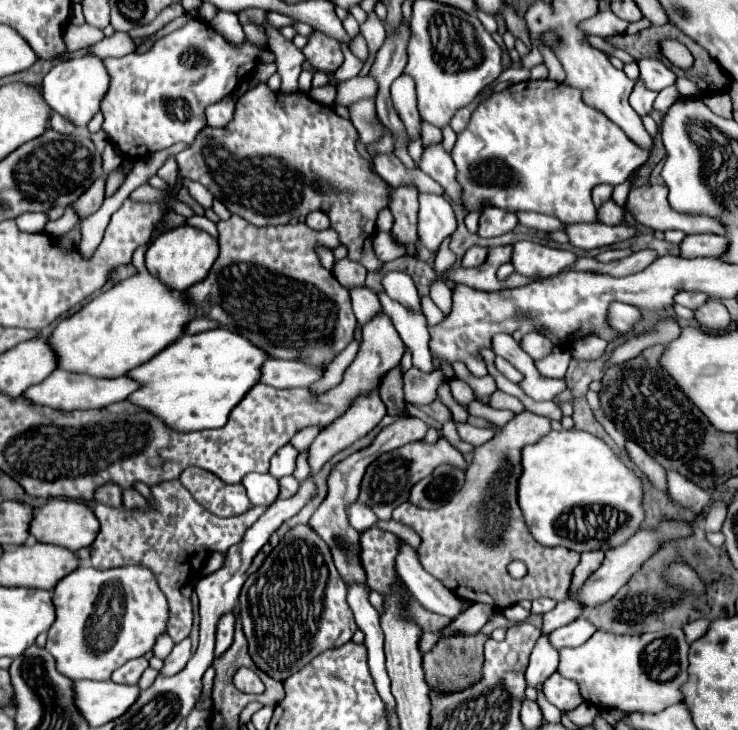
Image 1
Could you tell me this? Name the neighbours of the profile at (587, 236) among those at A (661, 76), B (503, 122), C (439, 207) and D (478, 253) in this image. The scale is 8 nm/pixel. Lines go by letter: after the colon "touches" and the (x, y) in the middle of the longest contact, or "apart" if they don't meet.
A: apart
B: touches (580, 222)
C: apart
D: apart

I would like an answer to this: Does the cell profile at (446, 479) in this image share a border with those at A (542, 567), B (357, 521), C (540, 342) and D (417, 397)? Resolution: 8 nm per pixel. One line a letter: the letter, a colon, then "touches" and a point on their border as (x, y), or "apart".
A: touches (445, 503)
B: apart
C: apart
D: apart

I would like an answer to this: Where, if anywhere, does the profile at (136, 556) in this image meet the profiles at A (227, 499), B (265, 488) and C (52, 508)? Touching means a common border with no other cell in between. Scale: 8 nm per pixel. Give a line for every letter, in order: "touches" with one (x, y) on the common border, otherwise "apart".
A: touches (205, 507)
B: touches (260, 505)
C: touches (99, 524)

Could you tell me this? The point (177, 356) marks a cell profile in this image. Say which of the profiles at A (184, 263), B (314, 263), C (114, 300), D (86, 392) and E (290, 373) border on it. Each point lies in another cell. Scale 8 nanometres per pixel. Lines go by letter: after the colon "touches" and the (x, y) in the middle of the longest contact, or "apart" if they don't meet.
A: apart
B: touches (246, 339)
C: touches (156, 354)
D: touches (136, 381)
E: touches (261, 369)

